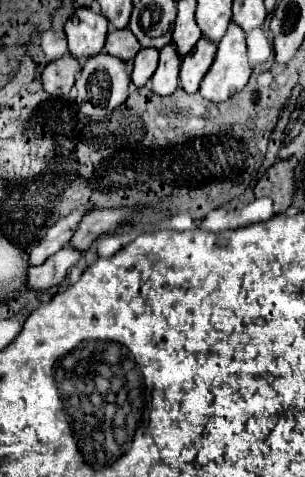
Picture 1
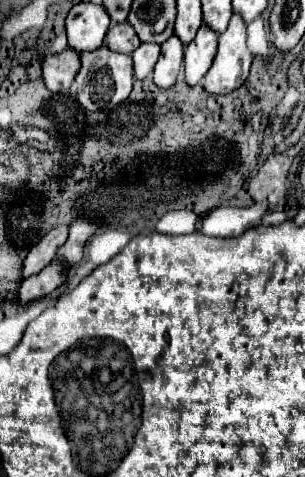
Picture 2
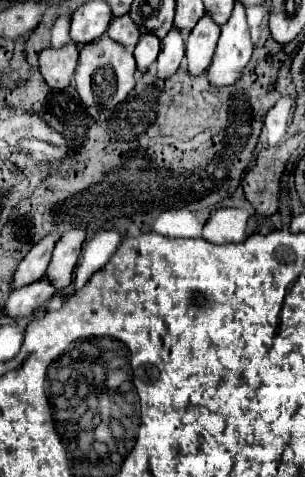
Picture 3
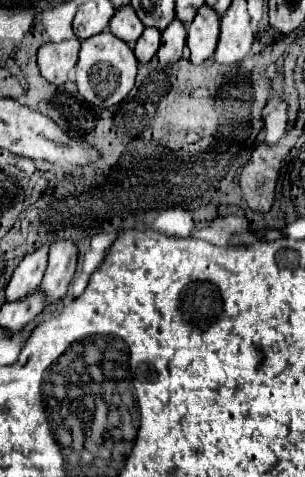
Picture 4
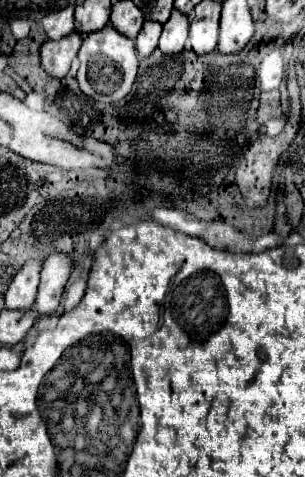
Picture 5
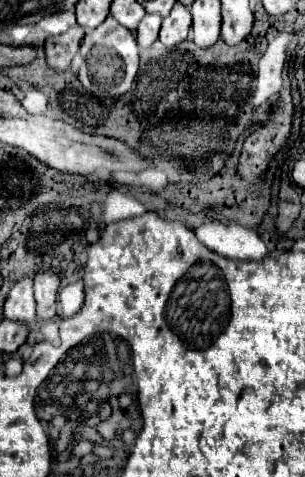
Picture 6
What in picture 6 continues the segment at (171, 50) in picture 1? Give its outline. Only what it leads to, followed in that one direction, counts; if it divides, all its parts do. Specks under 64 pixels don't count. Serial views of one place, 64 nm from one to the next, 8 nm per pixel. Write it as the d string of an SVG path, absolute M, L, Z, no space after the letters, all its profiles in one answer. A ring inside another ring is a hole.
M180 2L174 4L170 16L162 22L162 28L160 28L160 42L166 46L166 48L174 48L178 46L180 42L186 40L188 36L188 30L190 30L190 12L186 6L182 6Z

